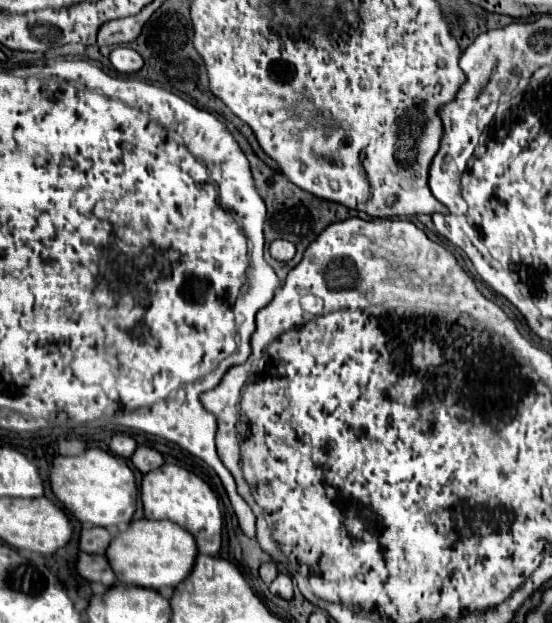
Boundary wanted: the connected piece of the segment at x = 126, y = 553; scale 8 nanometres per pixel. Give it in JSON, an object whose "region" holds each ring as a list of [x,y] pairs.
{"region":[[[143,518],[131,520],[125,530],[117,532],[105,556],[119,582],[139,584],[145,588],[161,588],[177,586],[189,576],[197,556],[197,546],[195,540],[187,534],[187,530],[179,528],[175,522]]]}

